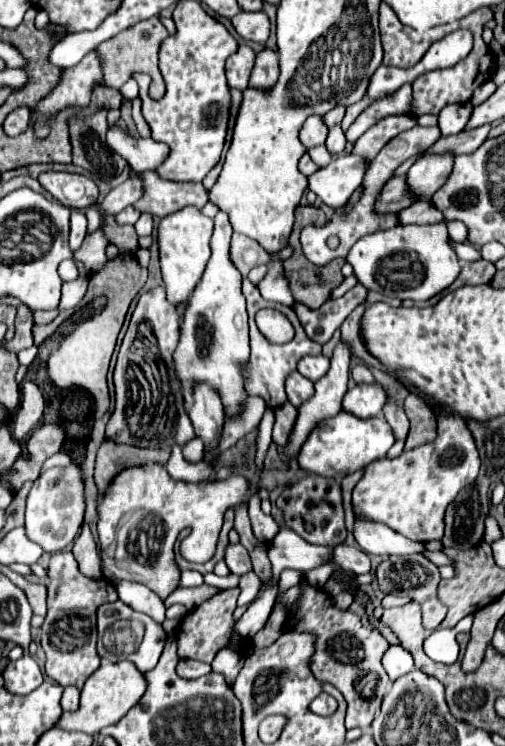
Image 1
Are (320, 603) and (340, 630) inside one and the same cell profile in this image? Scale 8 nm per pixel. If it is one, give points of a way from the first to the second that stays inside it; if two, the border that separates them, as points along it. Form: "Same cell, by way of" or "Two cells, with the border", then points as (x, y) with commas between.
Same cell, by way of (333, 630)

